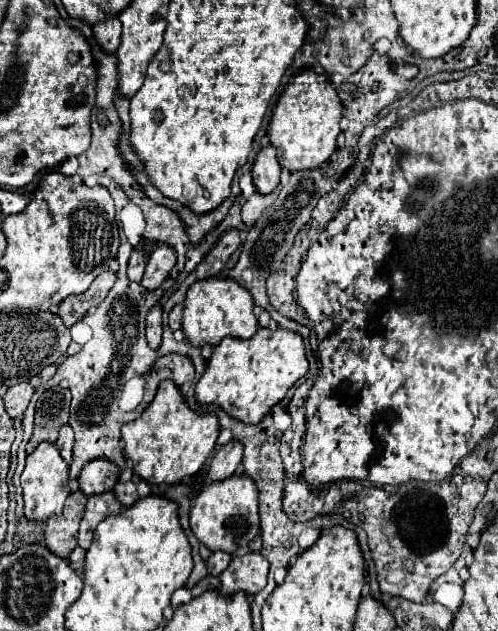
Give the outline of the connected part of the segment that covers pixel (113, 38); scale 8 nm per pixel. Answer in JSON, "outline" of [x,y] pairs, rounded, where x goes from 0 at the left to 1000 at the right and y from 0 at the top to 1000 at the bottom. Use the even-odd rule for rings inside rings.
{"outline":[[[219,27],[211,33],[199,33],[187,40],[195,65],[215,78],[215,81],[235,81],[243,68],[243,33],[235,27]]]}

